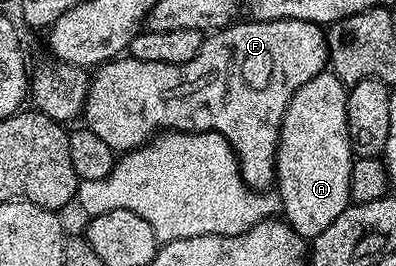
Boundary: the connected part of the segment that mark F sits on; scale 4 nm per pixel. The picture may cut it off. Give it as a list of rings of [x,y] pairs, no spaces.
[[[242,19],[227,29],[211,32],[203,40],[196,59],[183,65],[144,63],[121,55],[97,66],[90,78],[84,110],[85,128],[96,131],[108,147],[116,151],[139,149],[159,132],[219,133],[232,148],[242,167],[242,179],[255,191],[266,191],[276,181],[278,136],[284,111],[304,83],[323,72],[328,65],[326,34],[323,26],[300,19],[255,21]]]

